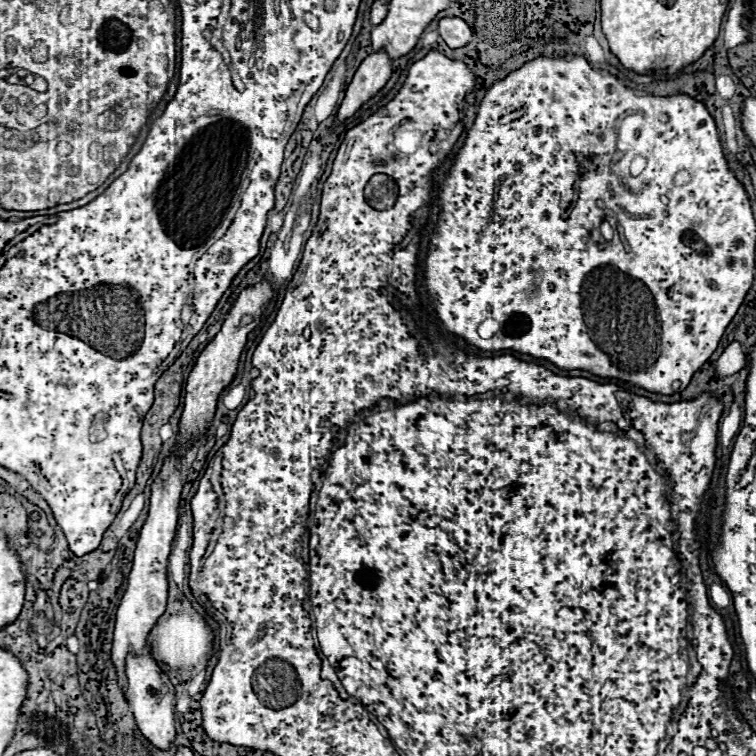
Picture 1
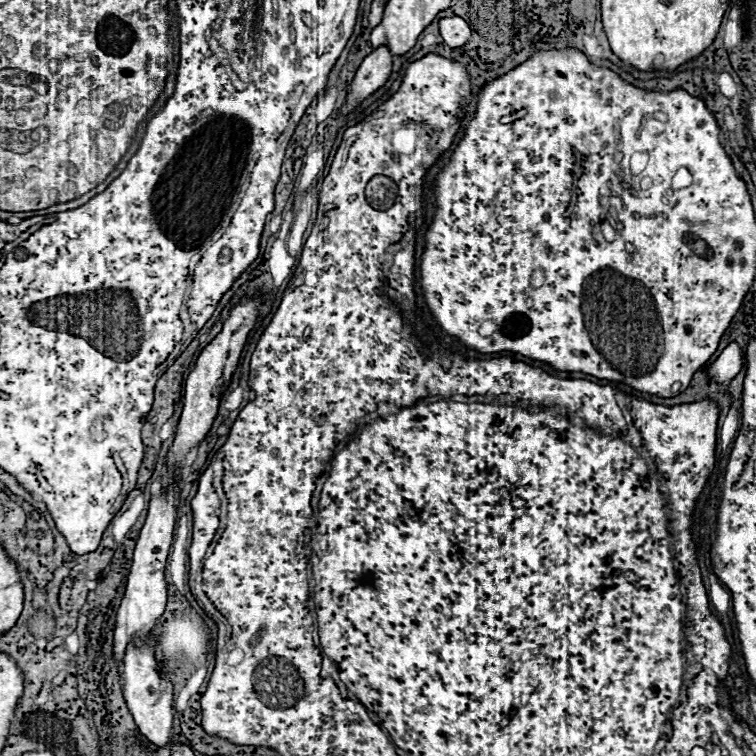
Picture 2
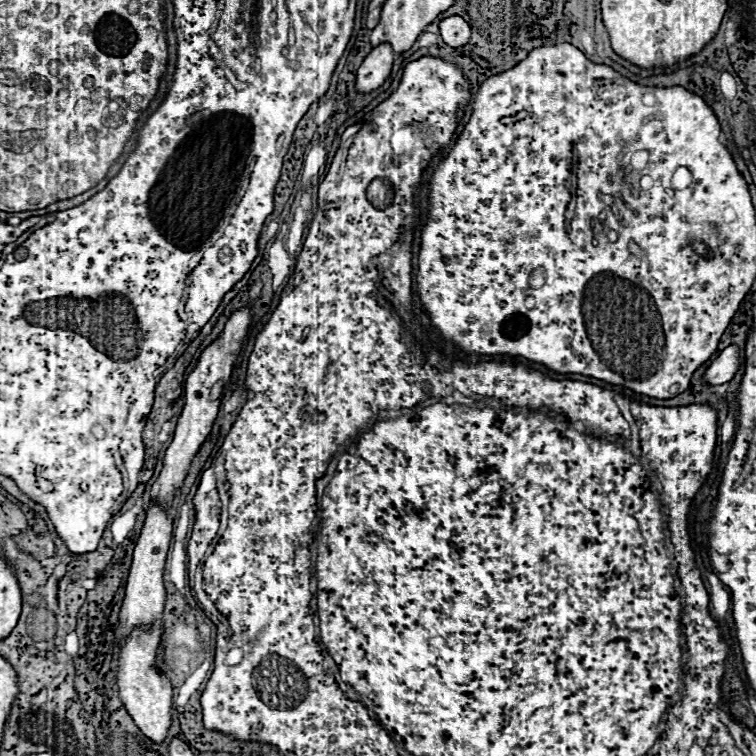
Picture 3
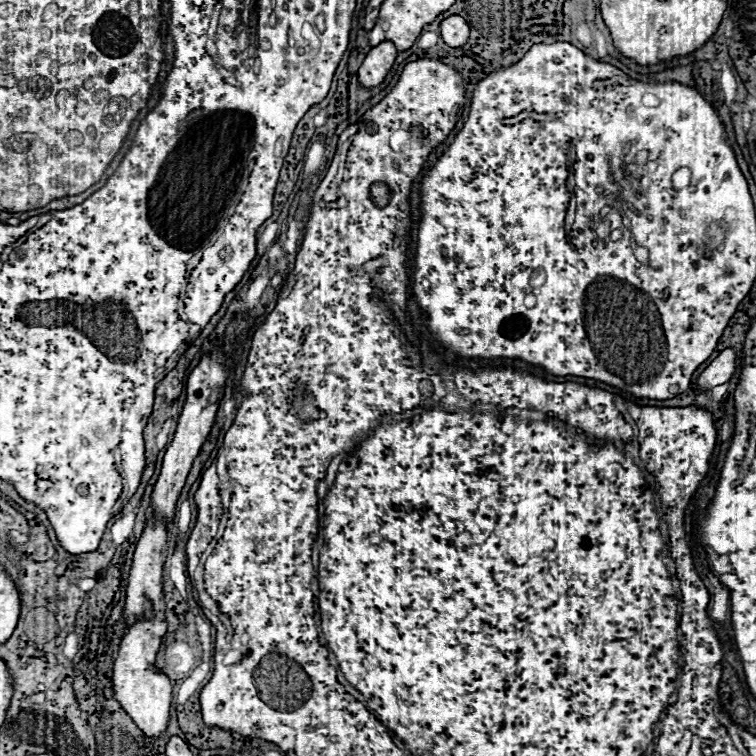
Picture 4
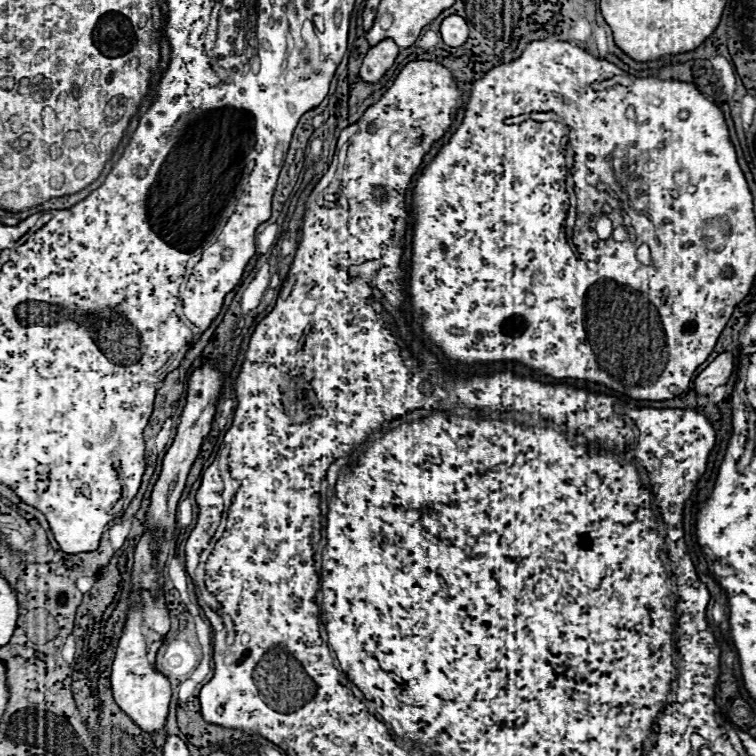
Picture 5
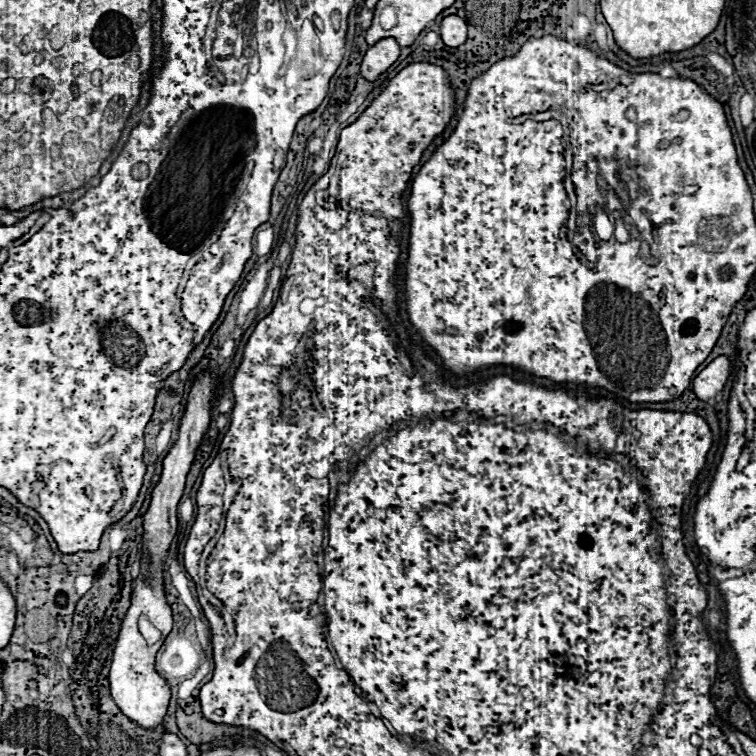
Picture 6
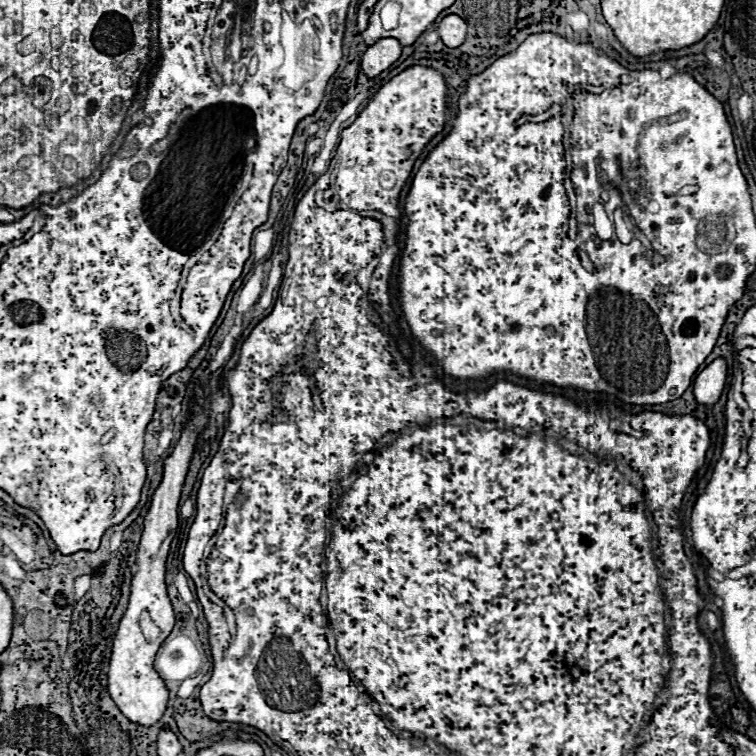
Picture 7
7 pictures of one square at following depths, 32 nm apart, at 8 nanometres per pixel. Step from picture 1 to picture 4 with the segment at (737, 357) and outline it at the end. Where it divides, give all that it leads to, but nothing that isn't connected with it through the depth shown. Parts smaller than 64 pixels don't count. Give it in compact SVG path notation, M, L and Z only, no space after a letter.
M726 348L718 354L716 360L710 362L710 366L700 374L698 386L702 390L712 390L714 386L720 386L732 378L736 372L736 352L734 348Z

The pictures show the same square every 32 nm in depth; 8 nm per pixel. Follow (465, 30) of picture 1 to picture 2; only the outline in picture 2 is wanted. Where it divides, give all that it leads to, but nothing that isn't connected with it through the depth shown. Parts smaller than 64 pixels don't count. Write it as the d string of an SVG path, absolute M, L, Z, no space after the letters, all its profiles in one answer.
M450 16L440 20L440 36L450 48L460 48L470 40L470 26L460 16Z

